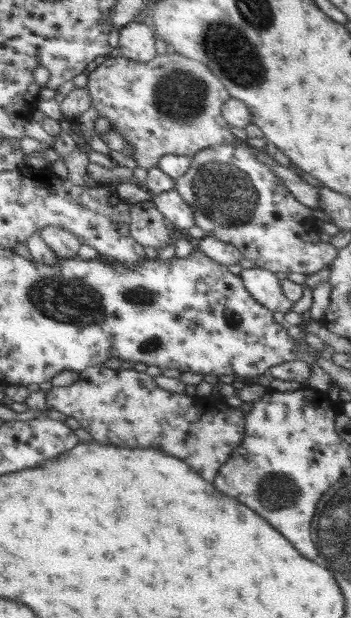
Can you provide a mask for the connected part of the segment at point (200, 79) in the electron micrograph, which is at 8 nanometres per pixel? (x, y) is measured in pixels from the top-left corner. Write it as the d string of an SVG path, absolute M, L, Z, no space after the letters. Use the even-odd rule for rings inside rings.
M170 49L165 54L155 54L151 60L138 62L127 57L108 57L96 62L86 74L89 105L97 117L107 119L111 131L123 137L130 147L137 168L150 169L162 156L172 154L189 159L201 149L215 145L242 146L251 156L271 171L291 195L310 210L318 207L317 190L308 185L289 168L275 163L254 142L233 136L230 126L224 121L220 107L229 94L219 79L209 69Z

